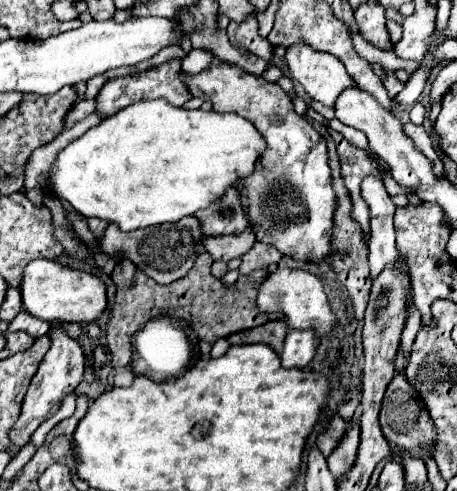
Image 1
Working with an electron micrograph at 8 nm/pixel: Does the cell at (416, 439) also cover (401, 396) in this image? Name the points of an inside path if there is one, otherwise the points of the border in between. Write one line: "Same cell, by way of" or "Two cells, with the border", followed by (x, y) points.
Same cell, by way of (404, 418)

